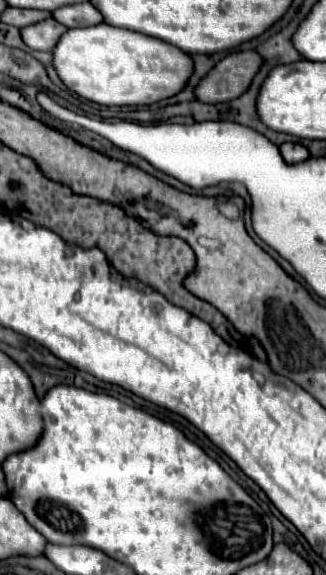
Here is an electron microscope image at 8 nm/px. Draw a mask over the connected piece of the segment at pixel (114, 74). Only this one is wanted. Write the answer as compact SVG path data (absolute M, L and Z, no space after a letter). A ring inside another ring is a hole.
M110 24L68 30L54 48L54 68L70 90L104 106L156 104L182 92L194 74L192 58L176 46Z

